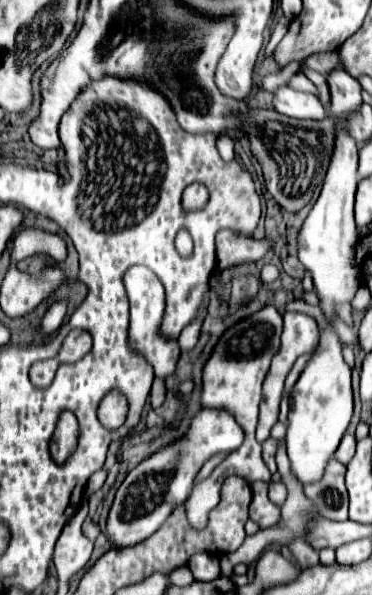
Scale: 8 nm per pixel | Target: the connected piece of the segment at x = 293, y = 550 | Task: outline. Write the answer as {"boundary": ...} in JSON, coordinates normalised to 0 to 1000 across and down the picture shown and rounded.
{"boundary":[[[788,904],[766,921],[777,924],[782,938],[788,938],[809,955],[831,955],[836,948],[858,948],[858,931],[852,931],[831,914],[815,914],[809,904]]]}

